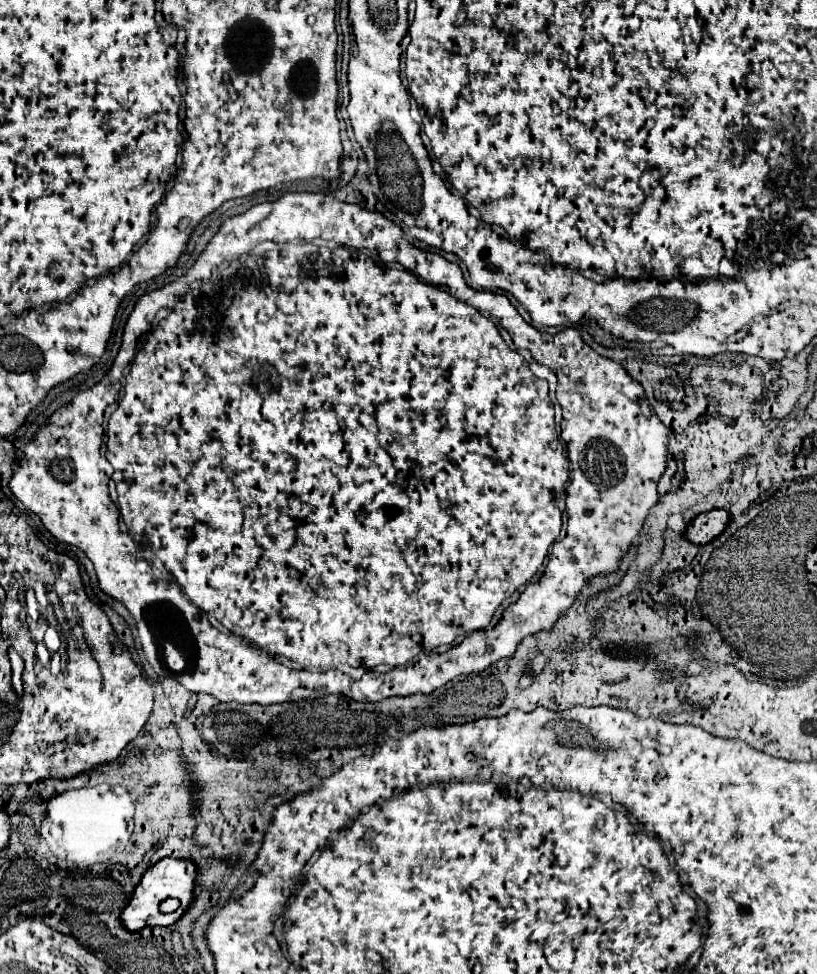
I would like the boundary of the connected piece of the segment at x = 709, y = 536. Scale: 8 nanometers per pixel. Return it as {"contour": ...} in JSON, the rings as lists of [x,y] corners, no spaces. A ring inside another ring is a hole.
{"contour":[[[711,510],[707,514],[699,514],[687,526],[687,540],[695,544],[707,544],[723,534],[729,520],[731,520],[731,514],[727,510]]]}

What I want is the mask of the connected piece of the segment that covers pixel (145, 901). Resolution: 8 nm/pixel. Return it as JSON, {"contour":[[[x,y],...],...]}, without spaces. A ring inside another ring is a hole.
{"contour":[[[163,858],[157,864],[153,864],[143,874],[141,882],[135,886],[135,890],[129,898],[129,904],[123,908],[123,912],[119,916],[121,926],[127,928],[129,932],[137,932],[145,926],[171,926],[171,924],[175,924],[195,900],[195,896],[193,896],[195,870],[197,870],[197,866],[191,860],[177,860],[177,858]],[[167,898],[177,898],[181,902],[181,906],[173,914],[161,914],[159,912],[159,904]]]}

